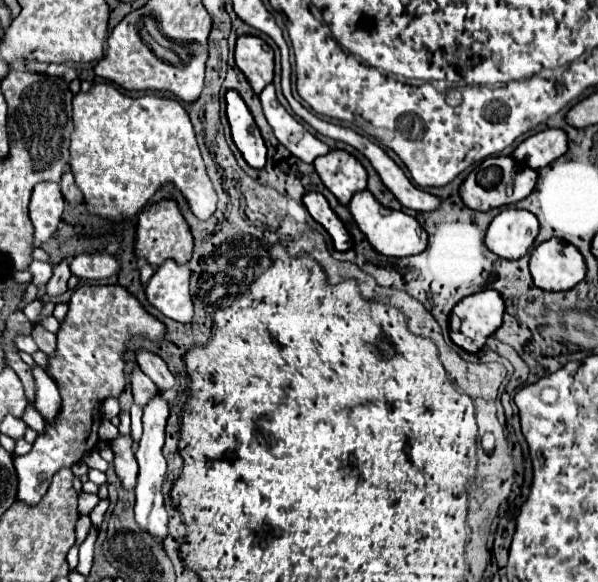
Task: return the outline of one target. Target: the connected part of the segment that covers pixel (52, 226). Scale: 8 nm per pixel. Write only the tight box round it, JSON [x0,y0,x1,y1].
[29,182,65,242]

